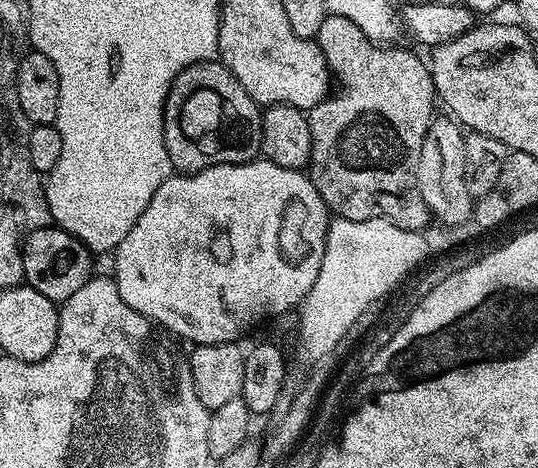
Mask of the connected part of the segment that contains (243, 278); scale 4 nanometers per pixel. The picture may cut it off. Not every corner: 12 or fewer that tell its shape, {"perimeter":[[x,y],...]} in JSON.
{"perimeter":[[274,162],[167,179],[119,296],[193,344],[296,311],[331,211]]}

